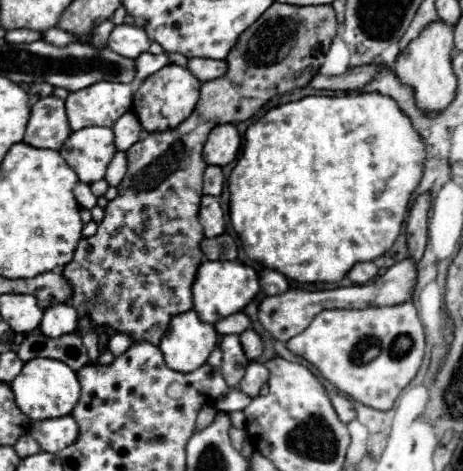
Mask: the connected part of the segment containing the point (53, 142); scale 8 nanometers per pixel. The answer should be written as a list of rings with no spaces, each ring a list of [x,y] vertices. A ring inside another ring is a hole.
[[[50,95],[40,97],[32,107],[32,119],[28,121],[24,143],[44,149],[60,149],[70,135],[64,101]]]

